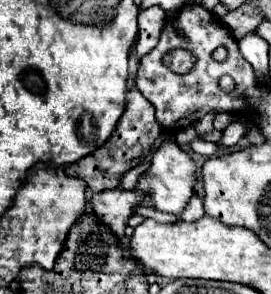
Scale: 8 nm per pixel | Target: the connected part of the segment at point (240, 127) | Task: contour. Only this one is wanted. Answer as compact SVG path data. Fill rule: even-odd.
M236 121L227 126L222 133L222 138L217 142L224 149L234 146L247 132L246 124Z

